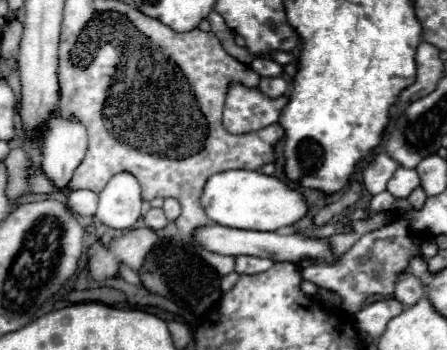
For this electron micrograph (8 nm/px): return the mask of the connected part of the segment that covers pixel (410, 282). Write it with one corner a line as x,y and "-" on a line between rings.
404,272
404,274
398,276
398,280
396,280
396,298
398,298
402,304
412,306
412,304
416,304
422,296
424,296
424,286
422,286
422,282
420,282
418,276
408,274
408,272

